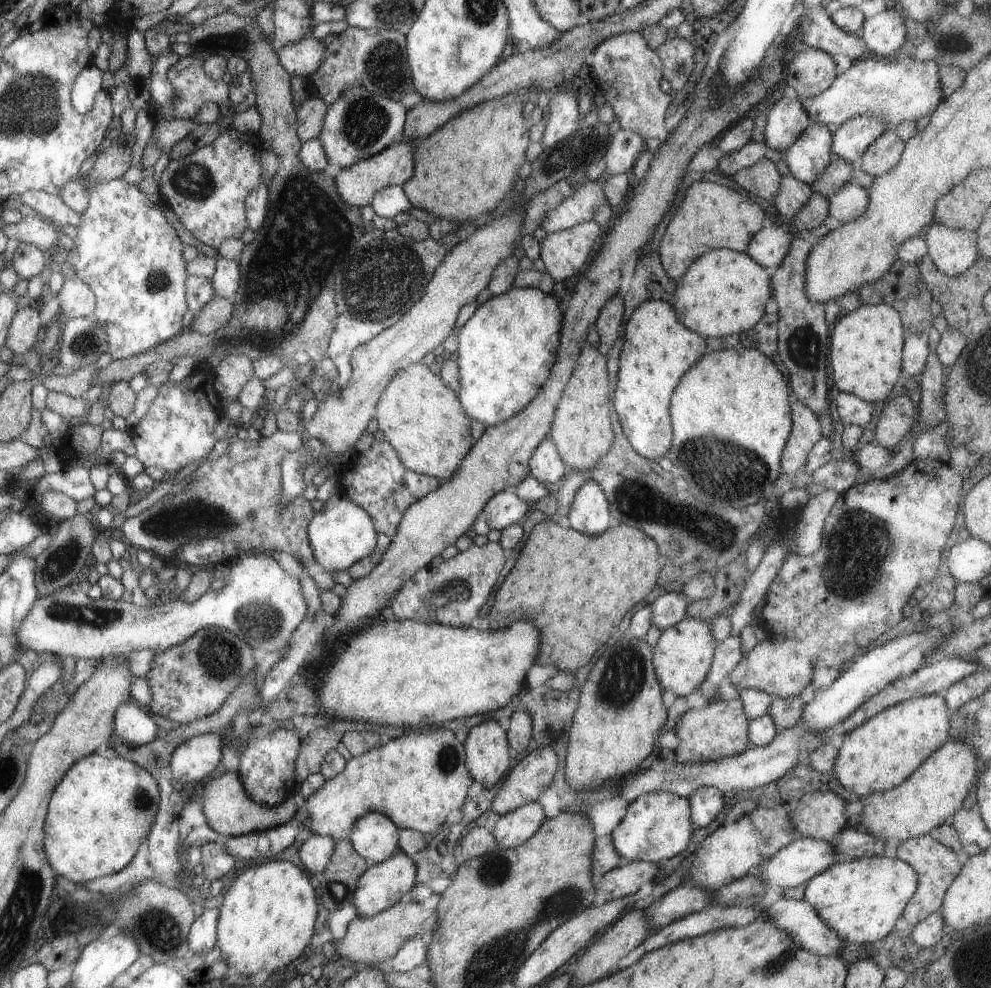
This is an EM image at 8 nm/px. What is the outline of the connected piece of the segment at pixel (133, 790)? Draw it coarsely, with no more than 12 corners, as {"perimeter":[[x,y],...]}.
{"perimeter":[[94,752],[67,769],[44,855],[71,883],[115,874],[145,840],[158,786]]}

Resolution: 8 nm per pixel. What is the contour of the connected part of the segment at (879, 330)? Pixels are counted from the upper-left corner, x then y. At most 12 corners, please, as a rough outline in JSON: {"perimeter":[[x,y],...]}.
{"perimeter":[[885,303],[842,312],[828,338],[842,425],[863,427],[900,371]]}

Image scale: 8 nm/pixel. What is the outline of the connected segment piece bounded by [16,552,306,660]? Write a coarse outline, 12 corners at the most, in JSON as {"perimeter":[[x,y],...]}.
{"perimeter":[[238,557],[195,602],[140,606],[63,588],[37,597],[22,649],[101,660],[197,629],[258,655],[303,620],[299,581]]}

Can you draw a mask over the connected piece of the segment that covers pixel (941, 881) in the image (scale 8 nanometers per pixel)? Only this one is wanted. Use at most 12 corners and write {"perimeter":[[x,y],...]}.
{"perimeter":[[929,833],[904,840],[895,858],[916,872],[900,914],[912,927],[937,912],[962,864]]}

